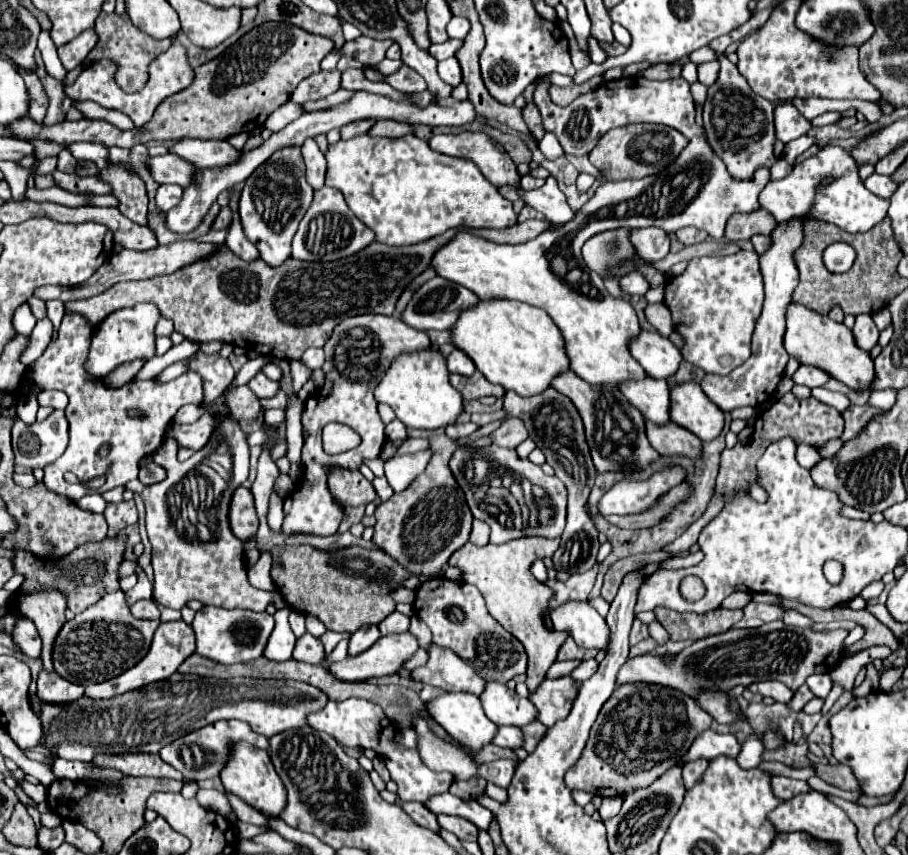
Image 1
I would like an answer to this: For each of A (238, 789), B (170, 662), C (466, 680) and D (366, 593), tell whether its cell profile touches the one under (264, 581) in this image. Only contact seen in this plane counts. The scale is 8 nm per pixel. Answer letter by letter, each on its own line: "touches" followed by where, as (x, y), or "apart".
A: apart
B: apart
C: apart
D: touches (270, 570)

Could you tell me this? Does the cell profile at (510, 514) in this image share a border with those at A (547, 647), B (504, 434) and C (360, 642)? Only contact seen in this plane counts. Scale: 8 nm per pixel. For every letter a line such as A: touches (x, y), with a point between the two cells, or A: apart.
A: touches (523, 537)
B: touches (502, 447)
C: apart

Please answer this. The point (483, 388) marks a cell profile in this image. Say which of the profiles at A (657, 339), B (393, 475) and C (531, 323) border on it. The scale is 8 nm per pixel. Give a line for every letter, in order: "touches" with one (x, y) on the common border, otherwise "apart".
A: apart
B: apart
C: touches (490, 381)

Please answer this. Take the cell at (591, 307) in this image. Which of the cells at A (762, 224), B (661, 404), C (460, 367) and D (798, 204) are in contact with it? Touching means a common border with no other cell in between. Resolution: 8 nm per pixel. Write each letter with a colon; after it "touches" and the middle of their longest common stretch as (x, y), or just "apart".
A: touches (736, 213)
B: touches (632, 380)
C: apart
D: touches (761, 191)

